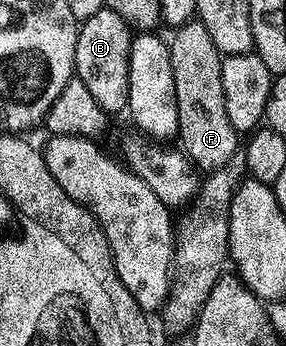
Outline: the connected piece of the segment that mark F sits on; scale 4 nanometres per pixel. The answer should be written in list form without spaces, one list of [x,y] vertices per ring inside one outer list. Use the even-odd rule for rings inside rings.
[[[199,20],[184,23],[170,38],[168,51],[174,68],[174,96],[178,100],[179,149],[200,172],[224,168],[238,147],[238,135],[226,116],[226,96],[222,92],[222,55],[210,40],[210,32]]]

